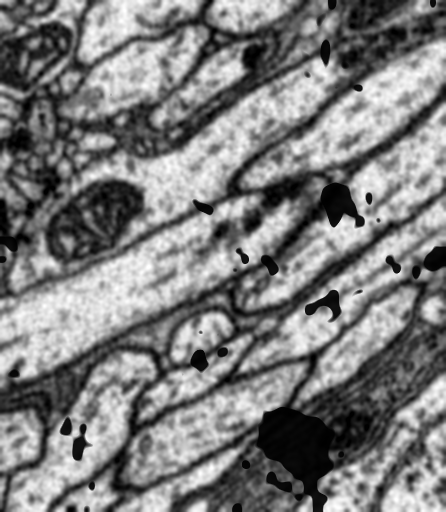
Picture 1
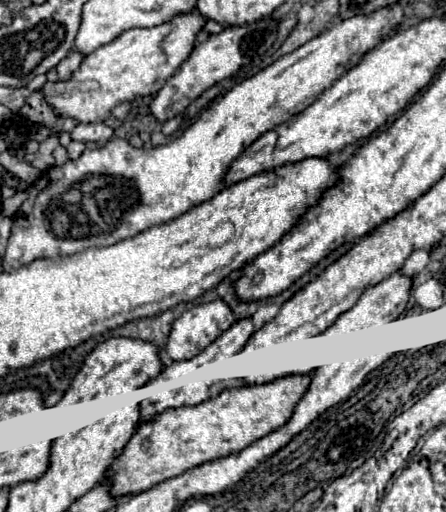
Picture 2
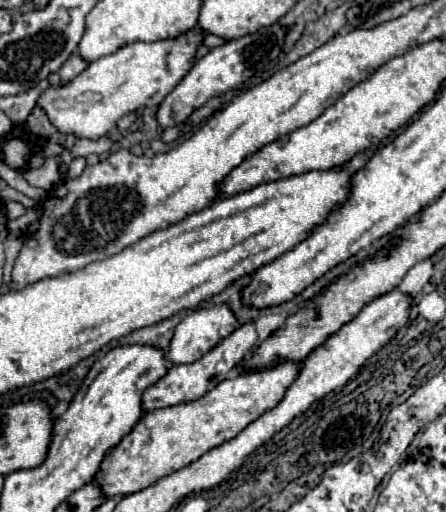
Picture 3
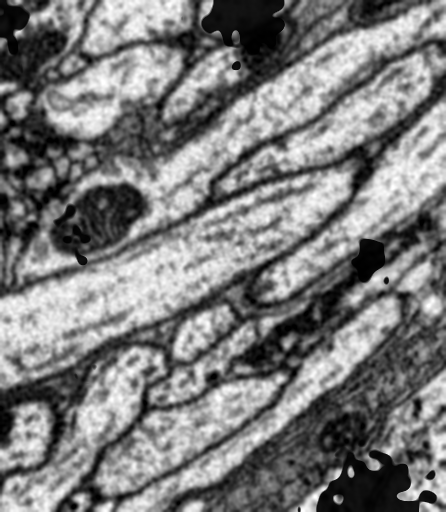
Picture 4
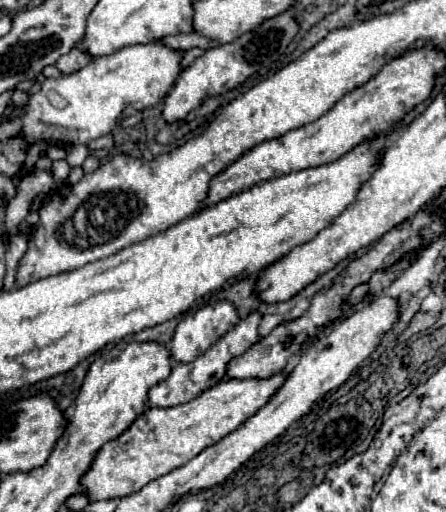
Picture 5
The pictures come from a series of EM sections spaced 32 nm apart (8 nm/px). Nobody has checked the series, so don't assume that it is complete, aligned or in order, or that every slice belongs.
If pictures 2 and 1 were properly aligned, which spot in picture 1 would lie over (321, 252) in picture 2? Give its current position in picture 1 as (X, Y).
(325, 266)

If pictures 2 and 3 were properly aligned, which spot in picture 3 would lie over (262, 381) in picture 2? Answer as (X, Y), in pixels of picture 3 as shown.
(259, 368)

